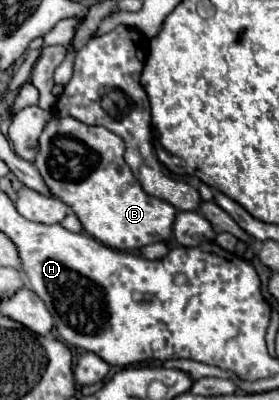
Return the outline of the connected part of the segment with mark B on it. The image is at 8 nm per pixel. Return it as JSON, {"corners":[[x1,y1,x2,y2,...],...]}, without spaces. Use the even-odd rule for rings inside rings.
{"corners":[[52,118,40,136,40,150,34,166,42,174,52,194,60,198,64,204,68,204,80,218,84,230,102,244,114,250,132,252,154,242,166,242,172,236,176,208,170,202,154,198,142,190,140,182,134,178,134,174,124,162,124,140,108,128,86,126,72,118]]}

